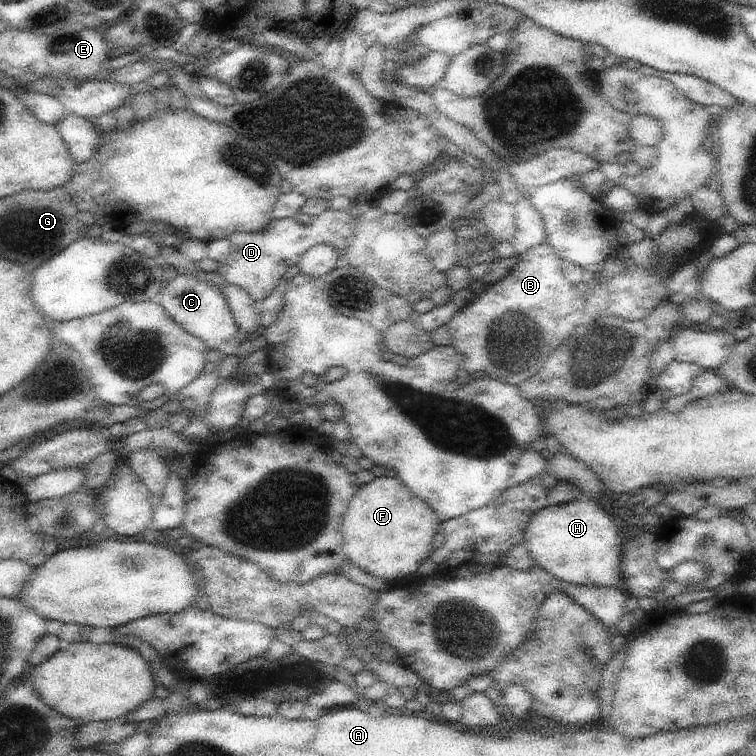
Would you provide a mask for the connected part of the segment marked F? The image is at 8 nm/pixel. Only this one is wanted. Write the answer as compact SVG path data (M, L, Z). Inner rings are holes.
M374 477L356 492L350 508L342 520L344 552L348 560L364 572L406 582L418 577L418 568L431 556L432 540L441 532L442 522L438 513L422 498L416 496L399 477Z

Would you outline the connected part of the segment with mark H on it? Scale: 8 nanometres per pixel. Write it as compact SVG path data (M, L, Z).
M580 496L564 504L548 505L528 522L524 543L536 565L561 582L584 586L622 587L624 537L614 520L597 503Z

